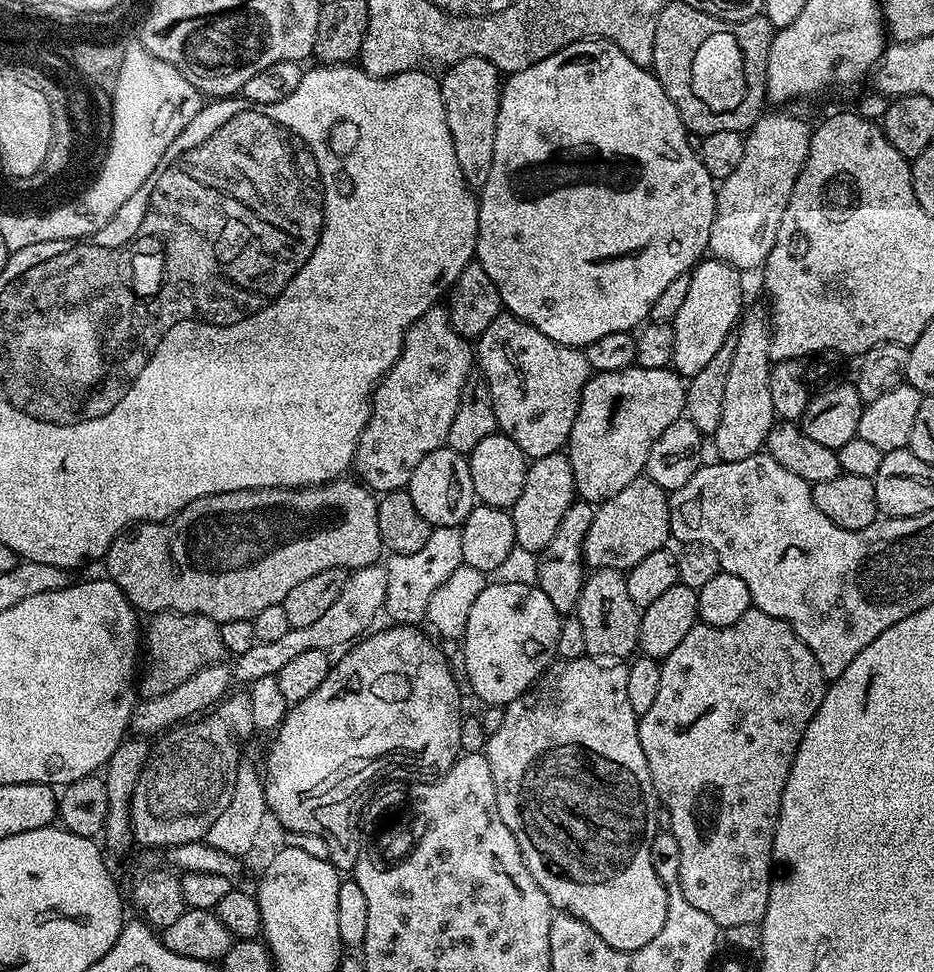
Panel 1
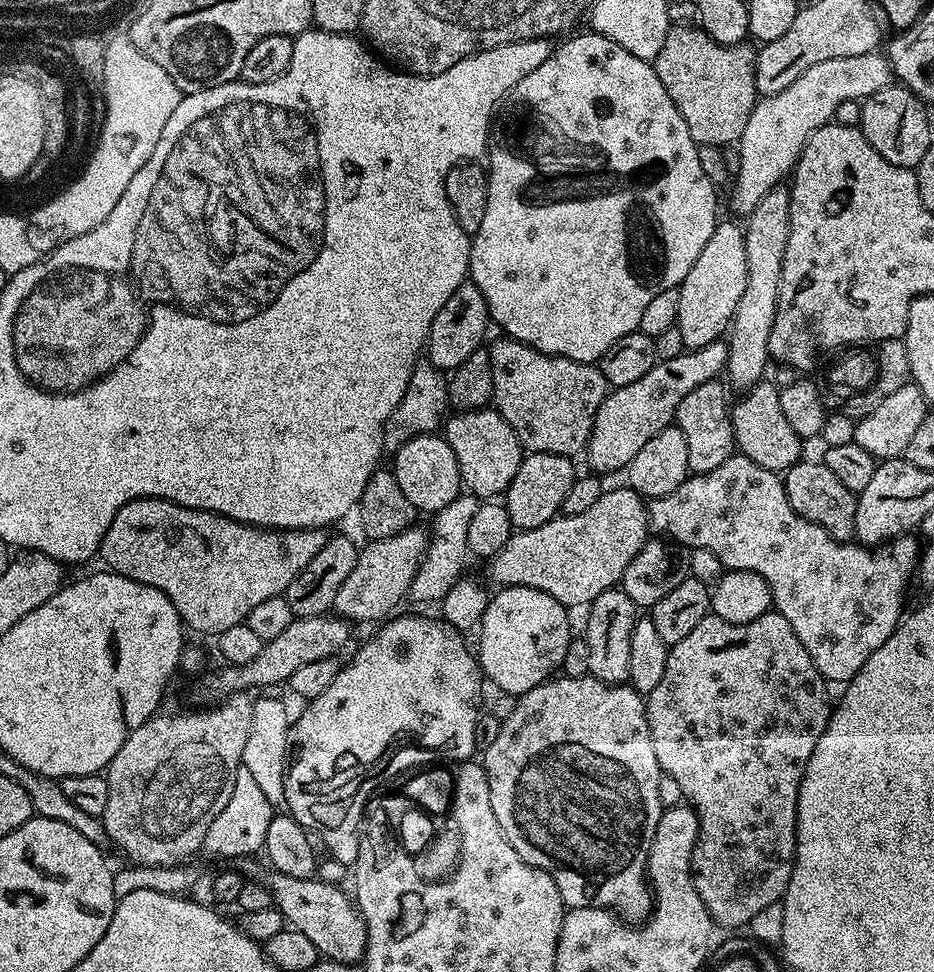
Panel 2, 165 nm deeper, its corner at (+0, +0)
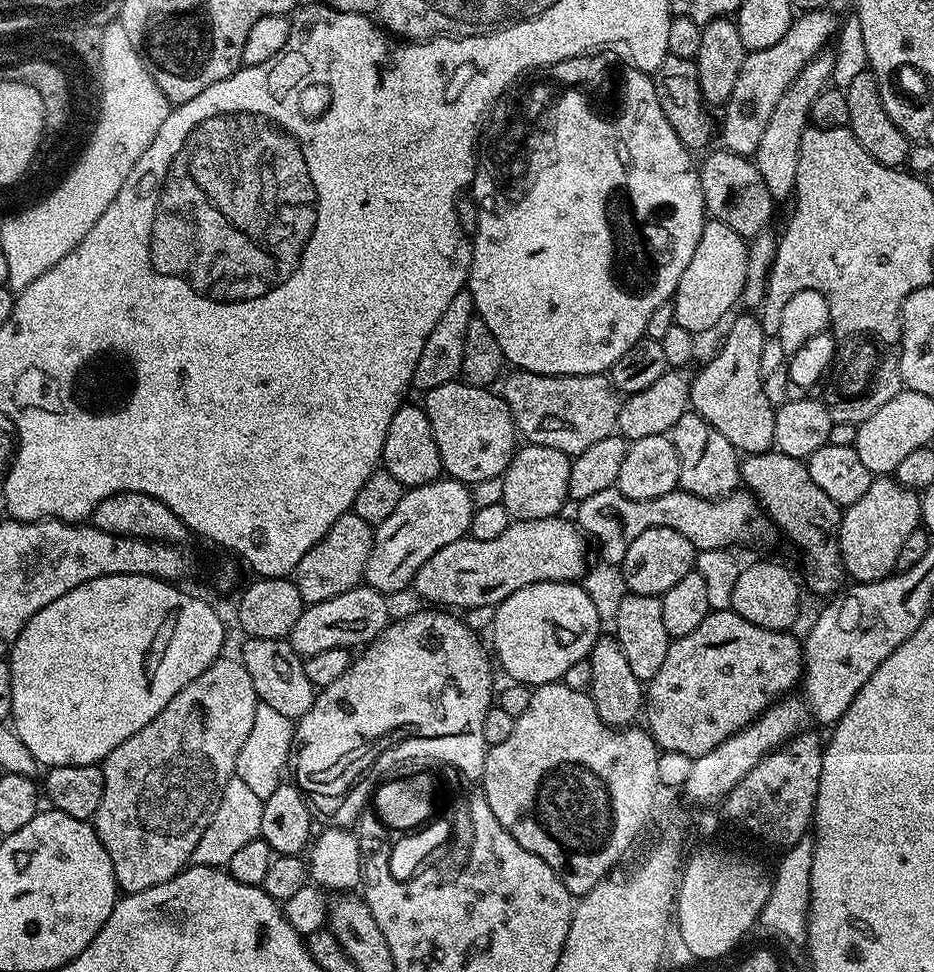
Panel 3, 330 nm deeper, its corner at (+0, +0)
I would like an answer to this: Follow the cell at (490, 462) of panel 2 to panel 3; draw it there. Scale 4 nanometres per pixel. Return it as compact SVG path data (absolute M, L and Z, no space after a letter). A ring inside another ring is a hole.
M457 378L442 386L434 386L434 390L423 393L422 396L422 407L430 422L434 442L438 446L441 469L451 479L460 480L469 486L484 484L487 480L499 481L504 471L508 469L508 463L512 461L512 456L518 447L518 433L516 421L512 419L512 411L504 401L503 395L496 393L495 396L492 391L491 387L469 384Z

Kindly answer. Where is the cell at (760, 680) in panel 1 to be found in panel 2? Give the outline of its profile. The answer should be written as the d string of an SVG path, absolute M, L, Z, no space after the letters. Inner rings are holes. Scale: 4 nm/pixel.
M770 610L762 614L762 618L754 618L754 622L735 624L722 618L709 615L682 638L682 642L671 645L666 658L666 670L662 674L662 682L647 693L648 729L654 742L654 758L658 758L658 766L663 775L674 778L678 782L683 799L696 811L698 818L698 836L692 855L692 881L694 890L698 890L698 898L706 906L713 921L730 930L751 925L754 914L766 910L766 906L780 904L784 892L788 889L792 867L796 864L796 807L798 806L798 790L802 774L806 774L806 762L810 762L810 754L814 754L814 746L818 746L818 738L822 738L822 730L826 730L830 715L830 700L824 693L826 681L818 674L810 654L806 654L806 646L798 642L798 634L782 614Z

